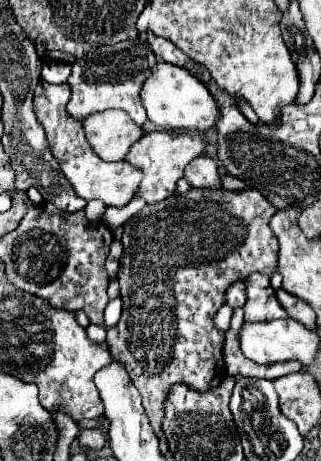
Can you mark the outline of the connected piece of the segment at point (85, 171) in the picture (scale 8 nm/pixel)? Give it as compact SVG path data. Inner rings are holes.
M41 80L39 88L35 88L35 98L33 98L35 116L39 122L43 122L47 144L49 144L53 156L59 160L65 178L71 182L71 186L75 188L75 192L81 198L101 200L107 206L125 206L133 198L135 190L139 188L139 182L143 178L141 170L137 170L135 166L131 166L125 160L105 162L91 150L91 146L83 134L81 122L71 120L71 116L67 116L65 104L67 104L69 96L71 96L69 84L55 86L55 84L47 84L45 80Z

